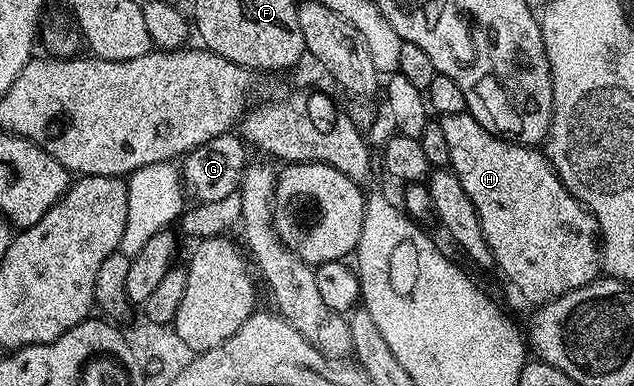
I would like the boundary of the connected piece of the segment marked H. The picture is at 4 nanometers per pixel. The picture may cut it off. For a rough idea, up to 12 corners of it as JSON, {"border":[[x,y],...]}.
{"border":[[441,134],[494,267],[531,303],[600,275],[595,215],[538,147]]}

